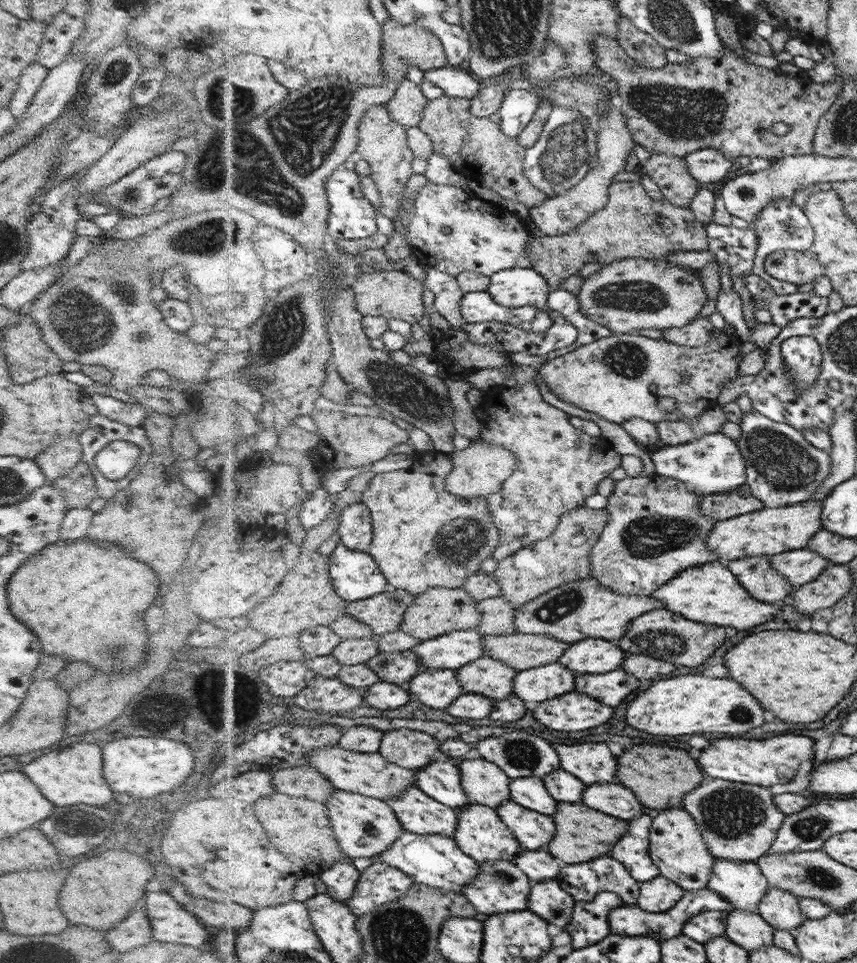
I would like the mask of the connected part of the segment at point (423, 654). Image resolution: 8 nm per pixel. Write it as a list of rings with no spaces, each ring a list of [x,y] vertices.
[[[474,629],[455,631],[437,639],[422,641],[413,650],[424,668],[452,669],[457,672],[487,656],[483,636]]]

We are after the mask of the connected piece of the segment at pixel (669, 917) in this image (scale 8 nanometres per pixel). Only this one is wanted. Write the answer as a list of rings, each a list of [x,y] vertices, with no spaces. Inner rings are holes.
[[[706,888],[686,893],[670,911],[653,913],[636,906],[636,904],[625,904],[611,910],[609,920],[611,934],[618,936],[656,936],[662,944],[665,940],[682,934],[685,923],[698,913],[717,911],[726,911],[729,913],[732,910],[734,908],[726,898],[720,896],[718,893],[712,893],[712,890]]]

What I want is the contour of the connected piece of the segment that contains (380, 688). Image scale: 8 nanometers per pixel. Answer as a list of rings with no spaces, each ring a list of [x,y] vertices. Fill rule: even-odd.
[[[380,681],[365,689],[364,693],[365,706],[371,706],[377,711],[402,708],[412,700],[408,686],[400,686],[394,682]]]

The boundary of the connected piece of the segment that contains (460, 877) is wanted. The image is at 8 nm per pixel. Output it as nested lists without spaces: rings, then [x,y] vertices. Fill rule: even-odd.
[[[405,829],[402,838],[390,850],[375,858],[357,858],[352,860],[362,872],[368,870],[374,863],[380,861],[401,868],[404,872],[414,877],[416,883],[426,884],[429,888],[442,891],[454,891],[464,895],[468,884],[479,874],[479,864],[473,856],[470,856],[455,838],[440,834],[424,835]]]

